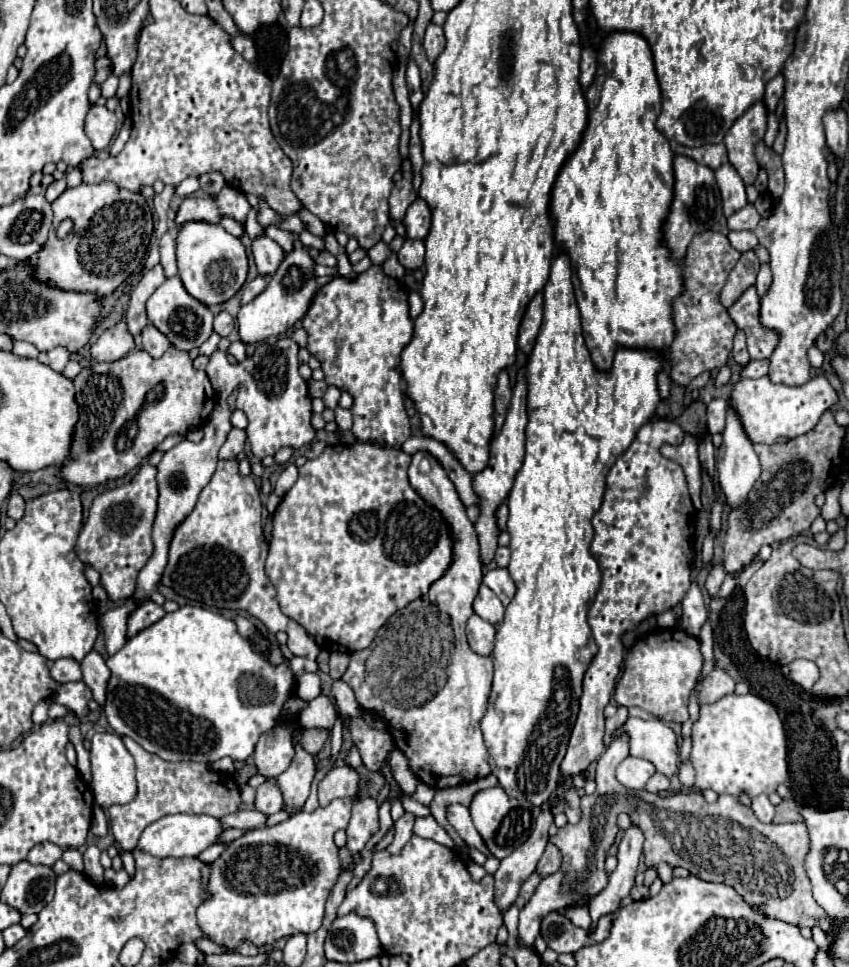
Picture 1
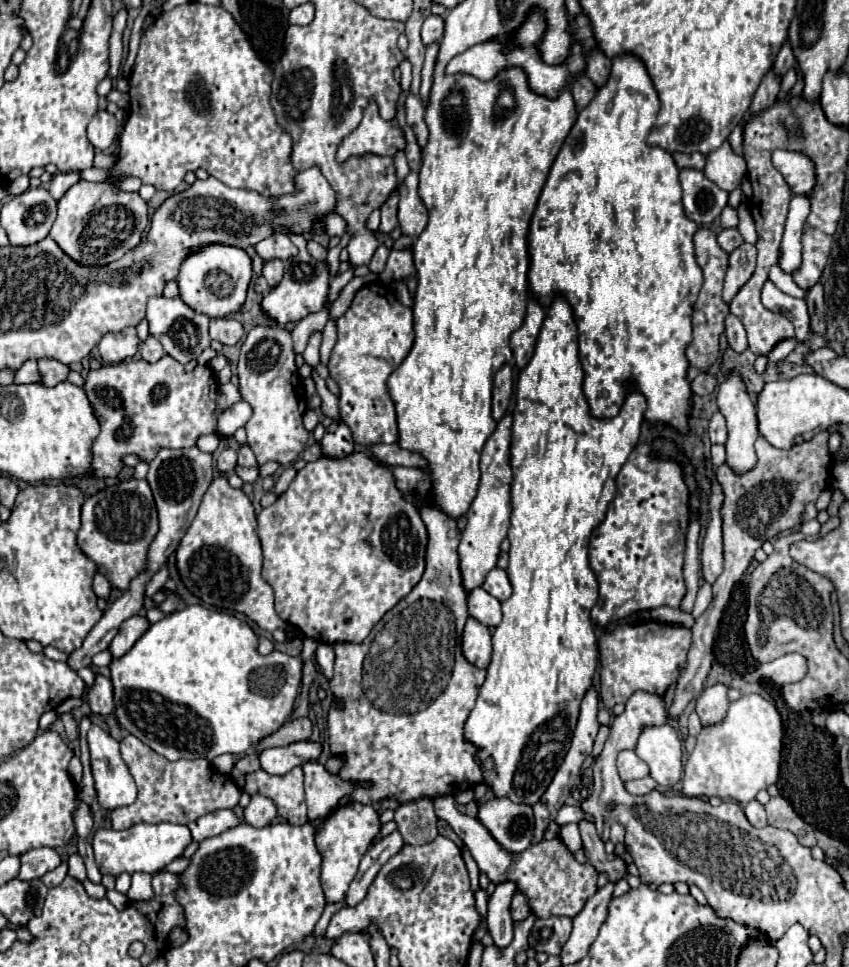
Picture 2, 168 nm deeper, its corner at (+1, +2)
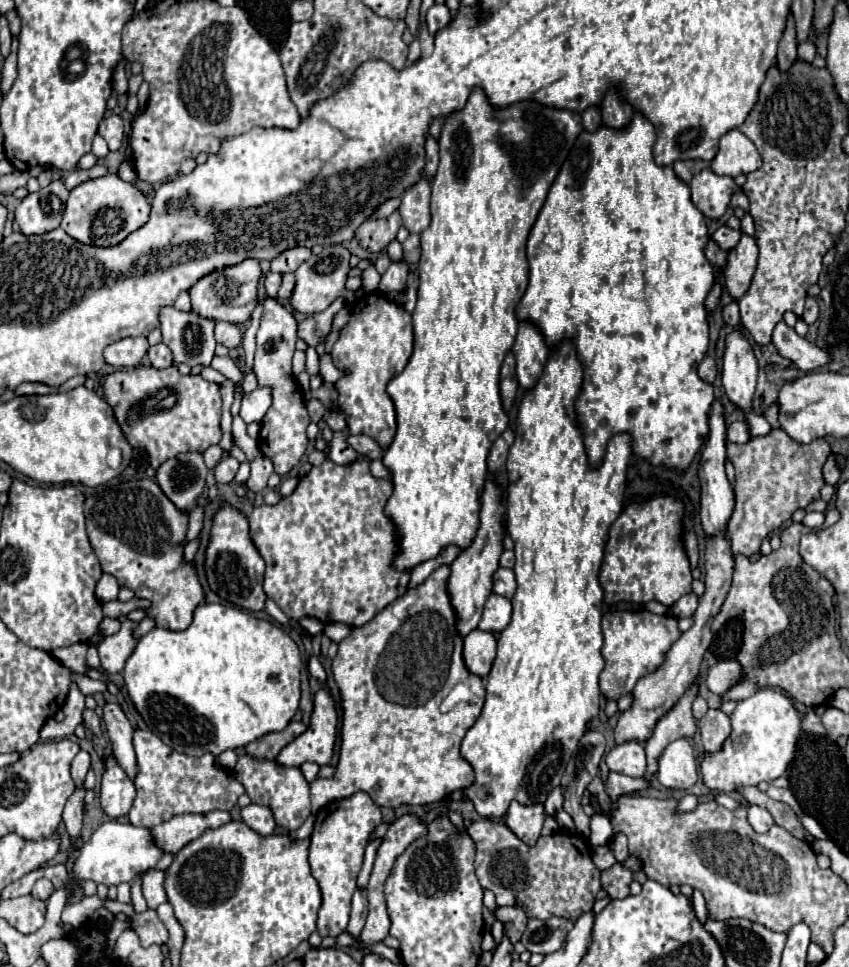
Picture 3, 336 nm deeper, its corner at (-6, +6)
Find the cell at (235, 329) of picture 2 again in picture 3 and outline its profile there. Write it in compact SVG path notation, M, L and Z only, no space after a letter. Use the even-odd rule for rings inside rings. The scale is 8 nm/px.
M216 322L216 340L226 348L236 348L242 344L242 330L232 322Z

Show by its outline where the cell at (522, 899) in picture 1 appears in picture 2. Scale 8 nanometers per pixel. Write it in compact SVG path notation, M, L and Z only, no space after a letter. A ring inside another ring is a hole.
M517 892L511 900L511 918L513 922L519 922L519 920L525 920L529 916L529 906L527 906L527 900L521 892Z

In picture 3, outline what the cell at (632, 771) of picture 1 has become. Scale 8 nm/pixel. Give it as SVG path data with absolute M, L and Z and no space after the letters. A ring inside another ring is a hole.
M624 742L614 746L606 756L606 764L612 772L626 776L644 776L646 774L646 752L640 742Z

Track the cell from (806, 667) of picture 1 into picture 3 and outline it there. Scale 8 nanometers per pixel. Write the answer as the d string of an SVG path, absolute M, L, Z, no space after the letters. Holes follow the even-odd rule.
M722 660L710 668L706 686L714 694L724 694L728 688L732 688L732 684L738 684L740 680L744 680L744 670L740 664L736 664L736 660Z

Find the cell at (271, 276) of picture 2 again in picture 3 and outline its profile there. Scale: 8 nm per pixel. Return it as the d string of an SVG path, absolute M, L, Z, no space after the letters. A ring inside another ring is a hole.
M286 272L286 274L282 274L282 284L280 284L278 296L280 296L280 298L290 298L290 294L292 294L292 288L294 288L294 274L292 274L292 272Z

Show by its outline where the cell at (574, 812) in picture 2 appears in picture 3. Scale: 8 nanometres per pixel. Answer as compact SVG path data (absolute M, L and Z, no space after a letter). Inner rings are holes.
M594 812L594 814L590 816L590 828L592 828L590 842L592 842L594 846L608 844L608 842L614 838L614 832L612 832L610 820L608 820L608 816L602 814L602 812Z

